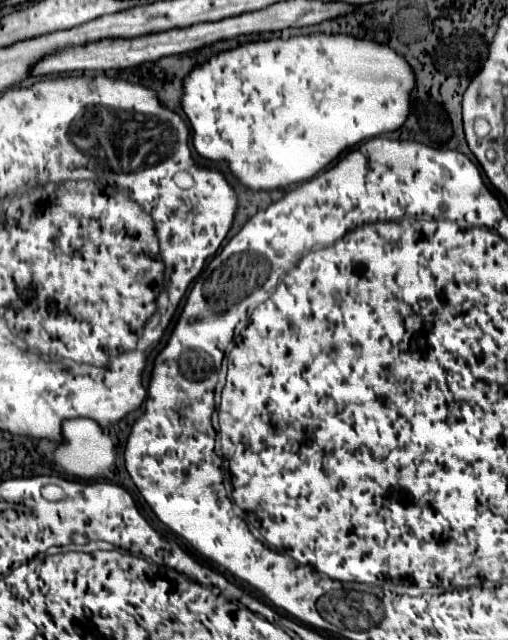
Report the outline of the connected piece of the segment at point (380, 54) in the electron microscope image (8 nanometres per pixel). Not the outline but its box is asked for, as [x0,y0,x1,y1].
[182,34,416,192]

